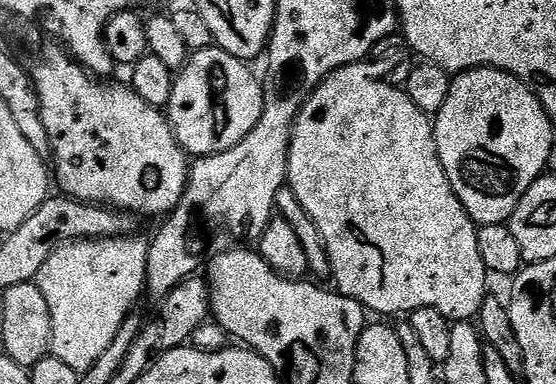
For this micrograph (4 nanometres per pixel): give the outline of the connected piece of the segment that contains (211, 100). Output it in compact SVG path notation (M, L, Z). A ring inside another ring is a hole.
M213 44L207 46L205 50L197 50L188 59L188 63L175 75L176 83L174 84L174 92L170 96L170 104L166 108L169 122L172 123L172 131L176 133L176 138L180 142L183 150L187 150L189 155L203 156L206 154L217 154L218 152L226 152L226 148L234 148L234 144L238 144L247 134L254 128L254 124L258 124L258 120L262 116L262 108L264 107L264 87L259 77L252 75L252 70L247 61L230 56L219 46Z

